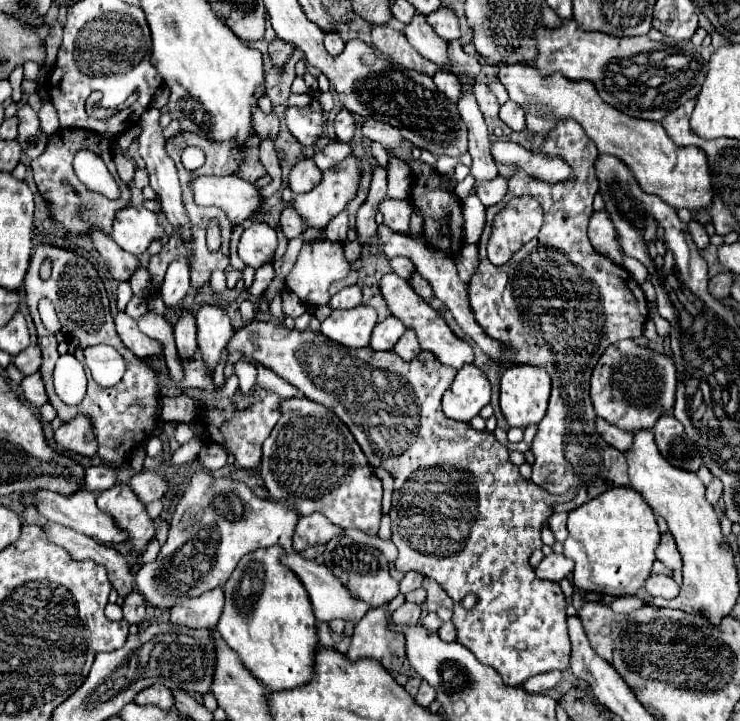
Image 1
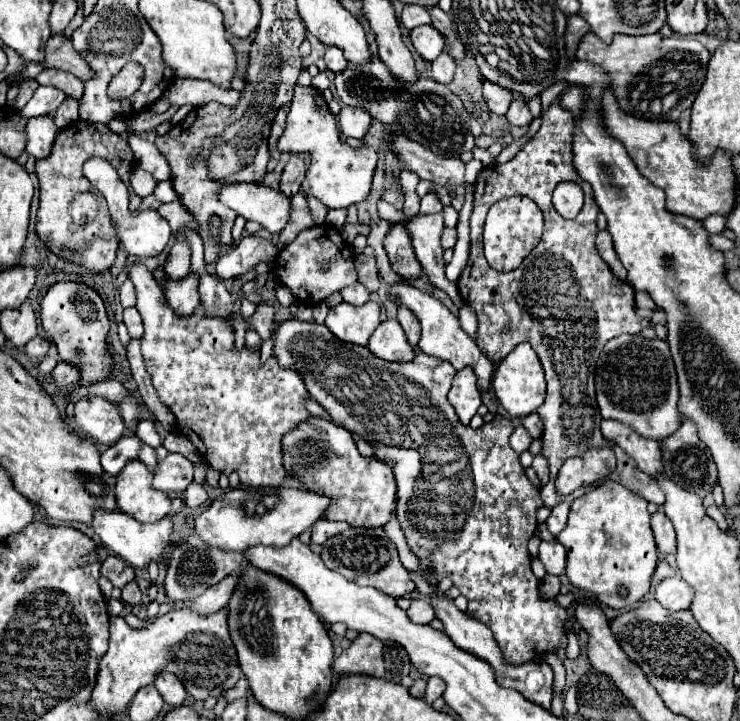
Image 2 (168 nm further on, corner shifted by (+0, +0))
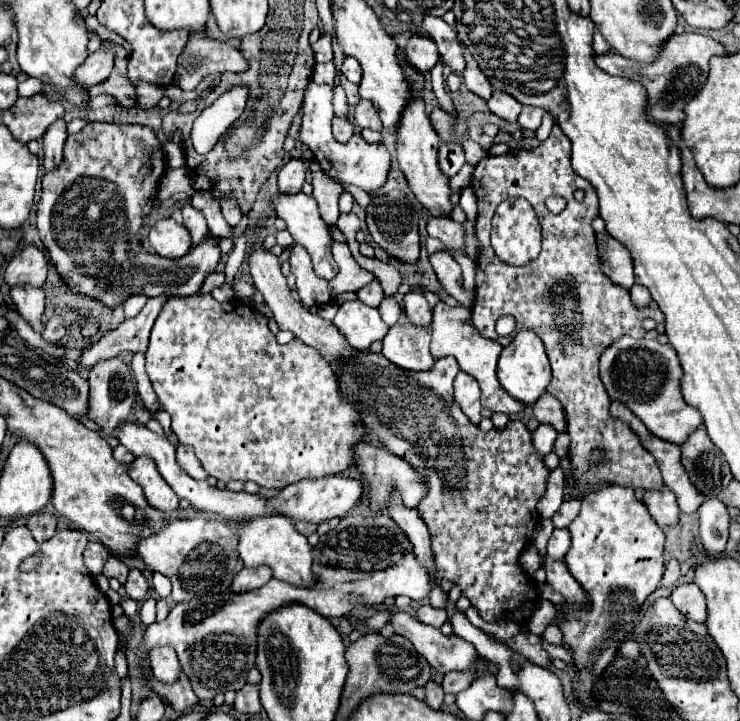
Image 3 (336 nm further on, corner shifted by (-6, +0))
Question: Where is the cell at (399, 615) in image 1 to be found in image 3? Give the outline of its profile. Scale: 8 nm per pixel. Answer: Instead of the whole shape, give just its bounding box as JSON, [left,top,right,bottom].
[418,603,448,629]

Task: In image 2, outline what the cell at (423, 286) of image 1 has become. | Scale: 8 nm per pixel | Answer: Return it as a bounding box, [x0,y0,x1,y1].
[384,223,422,281]

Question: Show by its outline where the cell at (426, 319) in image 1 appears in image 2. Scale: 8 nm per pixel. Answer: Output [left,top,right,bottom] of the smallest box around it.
[388,281,494,391]

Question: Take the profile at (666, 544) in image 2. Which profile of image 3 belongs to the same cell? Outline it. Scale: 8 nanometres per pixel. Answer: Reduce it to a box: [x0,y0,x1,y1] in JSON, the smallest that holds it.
[642,485,678,527]

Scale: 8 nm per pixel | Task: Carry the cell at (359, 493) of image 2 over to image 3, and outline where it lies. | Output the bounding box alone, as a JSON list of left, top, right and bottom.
[356,443,428,513]

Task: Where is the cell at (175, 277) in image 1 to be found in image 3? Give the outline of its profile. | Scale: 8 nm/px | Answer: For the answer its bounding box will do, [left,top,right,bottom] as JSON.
[182,203,208,243]

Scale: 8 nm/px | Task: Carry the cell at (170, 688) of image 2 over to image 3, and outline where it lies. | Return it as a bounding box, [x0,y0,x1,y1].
[148,647,180,683]

